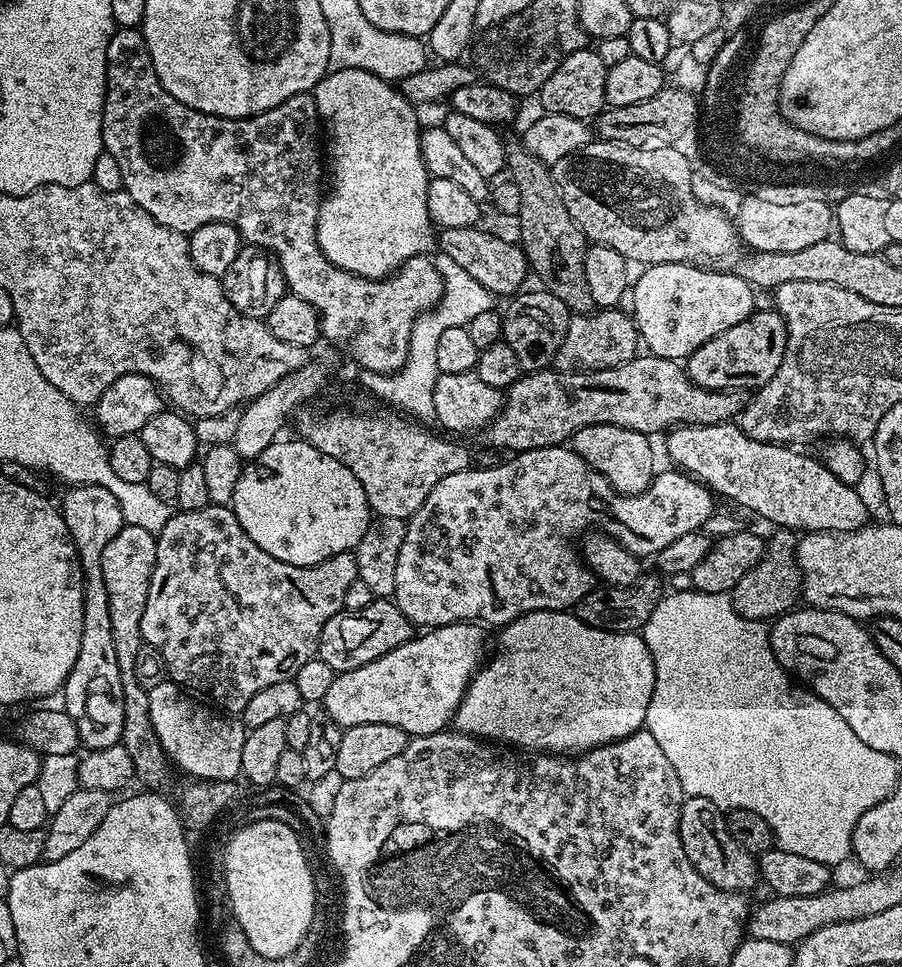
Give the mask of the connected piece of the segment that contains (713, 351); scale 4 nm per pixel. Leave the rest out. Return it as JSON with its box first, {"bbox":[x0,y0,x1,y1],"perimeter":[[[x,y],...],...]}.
{"bbox":[686,310,787,392],"perimeter":[[[753,310],[738,326],[730,326],[730,330],[722,330],[710,342],[698,346],[686,361],[686,371],[692,380],[706,388],[718,388],[721,392],[755,390],[778,374],[787,341],[786,322],[779,312]]]}

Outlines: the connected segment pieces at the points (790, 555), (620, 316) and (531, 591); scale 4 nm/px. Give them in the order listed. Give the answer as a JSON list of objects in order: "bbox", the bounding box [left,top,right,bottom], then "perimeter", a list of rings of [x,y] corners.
[{"bbox":[731,528,802,622],"perimeter":[[[776,528],[773,536],[767,537],[764,545],[764,553],[762,558],[754,566],[754,570],[746,570],[746,574],[742,574],[742,578],[738,578],[738,582],[731,590],[732,605],[737,614],[747,620],[762,620],[771,622],[777,616],[784,615],[785,612],[791,612],[801,603],[802,593],[800,590],[800,567],[796,561],[796,541],[797,533],[790,528]]]},{"bbox":[555,307,642,372],"perimeter":[[[619,307],[601,308],[573,315],[566,326],[566,338],[558,346],[555,367],[562,372],[597,372],[634,359],[642,344],[640,331],[631,315],[620,311]]]},{"bbox":[391,444,718,630],"perimeter":[[[555,444],[549,448],[531,448],[525,452],[515,453],[508,459],[512,460],[498,465],[497,468],[469,466],[454,474],[446,474],[446,478],[442,478],[438,482],[438,486],[434,486],[434,490],[430,490],[430,494],[426,494],[426,502],[407,521],[406,538],[402,542],[402,550],[398,550],[398,571],[394,574],[396,585],[391,599],[398,606],[398,610],[402,610],[402,614],[406,614],[406,618],[417,629],[431,630],[461,622],[479,622],[484,626],[487,624],[503,626],[531,612],[563,612],[571,609],[581,598],[592,592],[594,575],[584,563],[581,553],[575,547],[572,549],[572,544],[568,540],[574,539],[575,536],[577,538],[583,537],[589,530],[599,530],[601,533],[607,533],[610,539],[616,540],[625,550],[632,552],[636,557],[646,558],[648,556],[648,558],[652,558],[655,557],[656,553],[666,550],[666,546],[670,546],[670,542],[675,542],[681,534],[701,531],[702,524],[718,508],[711,488],[679,470],[657,471],[646,490],[633,496],[623,496],[618,490],[614,490],[614,486],[610,486],[607,478],[598,474],[598,470],[591,468],[571,446]]]}]

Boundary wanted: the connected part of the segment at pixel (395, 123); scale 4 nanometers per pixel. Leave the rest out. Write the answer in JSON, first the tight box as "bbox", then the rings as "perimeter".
{"bbox":[314,68,434,280],"perimeter":[[[357,68],[329,71],[316,83],[314,95],[326,129],[326,156],[332,159],[332,185],[327,185],[320,202],[316,241],[334,266],[368,280],[385,279],[410,258],[431,253],[434,248],[434,225],[426,210],[430,177],[422,160],[422,124],[416,121],[417,109],[395,83]]]}

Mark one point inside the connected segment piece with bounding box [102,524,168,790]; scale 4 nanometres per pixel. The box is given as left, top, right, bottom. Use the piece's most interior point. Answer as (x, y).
(128, 562)

